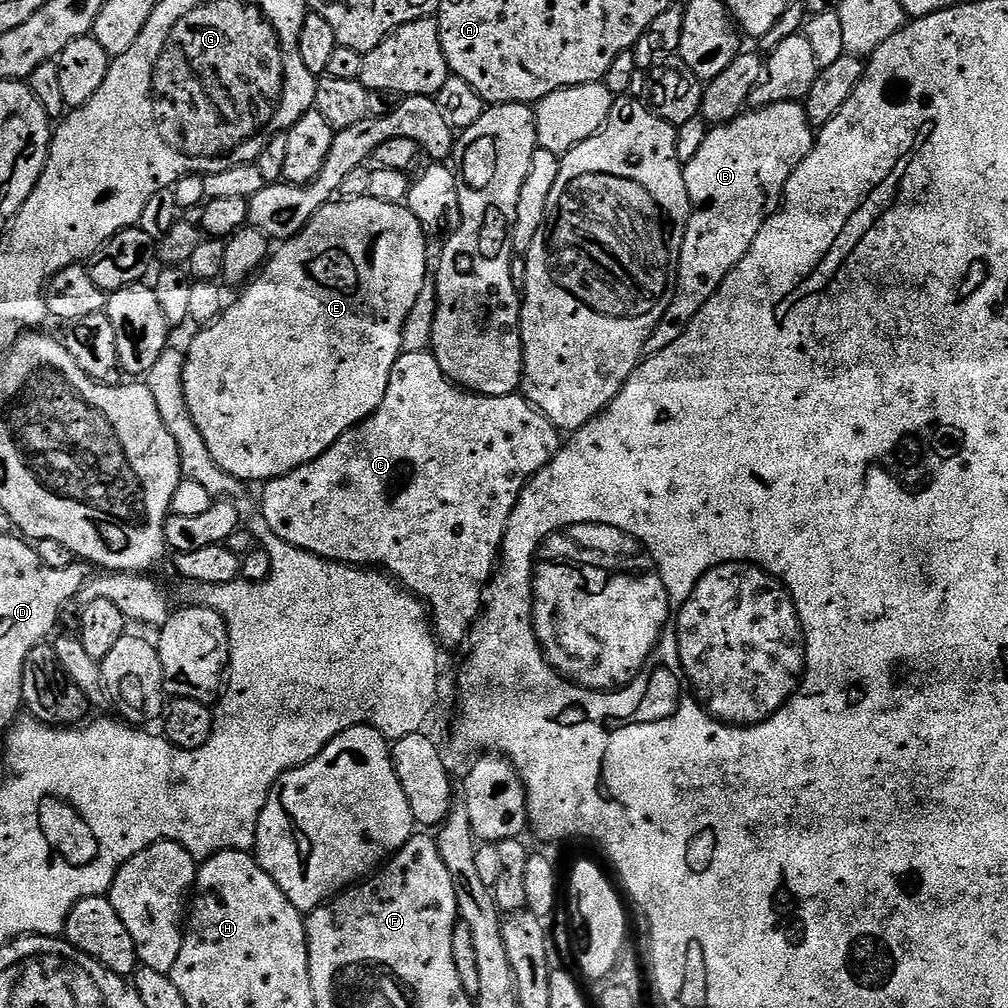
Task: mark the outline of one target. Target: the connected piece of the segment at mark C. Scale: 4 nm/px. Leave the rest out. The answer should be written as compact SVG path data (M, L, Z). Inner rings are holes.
M401 351L394 362L394 370L390 370L390 386L386 386L386 398L382 398L382 406L378 406L378 410L374 410L374 414L367 416L358 426L342 434L342 438L338 438L338 442L334 442L334 446L330 446L318 458L298 466L290 474L267 481L263 485L264 497L258 508L266 518L269 533L282 538L282 542L290 542L290 546L298 546L323 560L337 560L339 564L375 566L377 569L387 570L407 591L424 601L437 641L443 647L445 644L448 648L456 648L463 640L465 643L469 639L472 626L480 617L486 589L492 583L500 549L504 546L508 519L512 517L522 490L538 474L538 470L542 470L554 458L554 454L558 454L561 443L561 429L555 428L541 412L537 412L535 406L529 404L523 395L473 394L449 380L431 351Z

